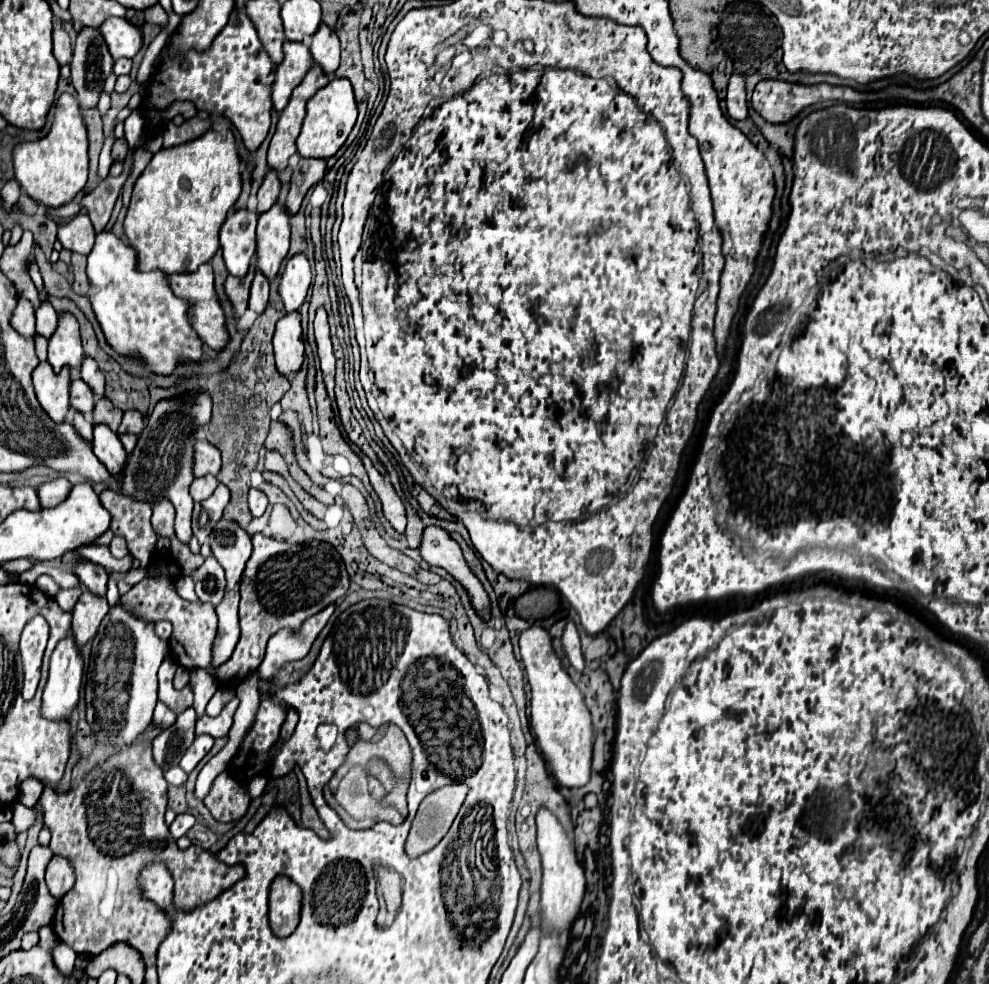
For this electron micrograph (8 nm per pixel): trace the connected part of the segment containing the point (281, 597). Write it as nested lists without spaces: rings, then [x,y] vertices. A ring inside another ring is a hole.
[[[254,534],[252,546],[254,550],[246,564],[240,588],[242,636],[232,658],[216,670],[220,682],[232,682],[238,680],[238,676],[246,678],[262,662],[266,642],[272,634],[280,628],[298,630],[306,618],[342,598],[350,586],[340,554],[326,542],[312,540],[308,544],[290,544],[266,538],[264,534]]]

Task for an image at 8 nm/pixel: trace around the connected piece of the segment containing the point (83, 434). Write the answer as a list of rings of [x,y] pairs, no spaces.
[[[74,412],[74,414],[72,414],[72,426],[74,426],[76,434],[78,434],[82,440],[86,440],[88,444],[92,444],[92,424],[90,424],[84,416],[80,416],[80,412]]]

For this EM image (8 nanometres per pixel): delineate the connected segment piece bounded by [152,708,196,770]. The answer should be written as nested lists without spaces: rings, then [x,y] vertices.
[[[192,708],[178,714],[178,720],[166,728],[158,738],[154,738],[154,760],[162,770],[168,770],[180,762],[180,756],[188,750],[194,740],[196,712]]]

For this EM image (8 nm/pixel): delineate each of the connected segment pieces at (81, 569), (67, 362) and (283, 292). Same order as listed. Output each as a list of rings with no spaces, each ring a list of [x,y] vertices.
[[[80,560],[74,566],[74,574],[78,576],[78,580],[82,580],[82,584],[90,590],[96,592],[100,596],[106,594],[106,582],[108,582],[108,574],[102,566],[92,564],[90,560]]]
[[[62,314],[58,320],[58,328],[50,338],[48,346],[48,362],[52,364],[54,372],[58,374],[62,368],[70,368],[72,380],[78,378],[80,366],[84,360],[82,344],[80,344],[80,330],[74,316]]]
[[[296,254],[288,260],[278,288],[286,312],[296,312],[302,306],[308,288],[310,288],[310,264],[304,254]]]

